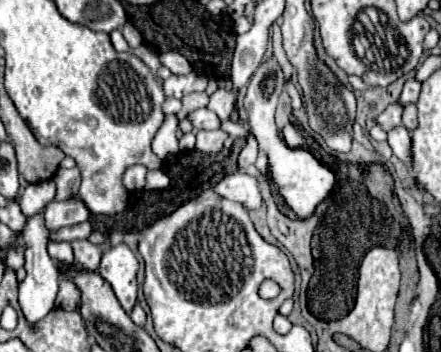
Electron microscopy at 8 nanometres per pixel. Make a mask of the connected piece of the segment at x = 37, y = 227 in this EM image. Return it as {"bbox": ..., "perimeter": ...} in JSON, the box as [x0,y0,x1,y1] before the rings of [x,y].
{"bbox":[18,211,58,323],"perimeter":[[[44,211],[32,215],[26,221],[26,227],[20,233],[22,243],[26,245],[26,253],[24,253],[26,279],[20,283],[18,303],[22,307],[22,313],[24,313],[26,321],[30,321],[30,323],[36,323],[36,321],[44,319],[54,309],[54,299],[56,299],[56,293],[58,293],[58,269],[54,269],[54,261],[50,261],[50,255],[46,251],[46,243],[48,243],[48,233],[50,231],[46,229],[46,225],[42,221],[42,213]]]}

